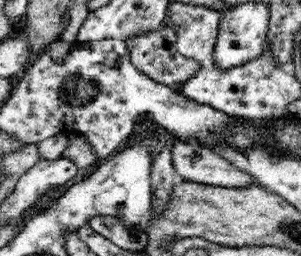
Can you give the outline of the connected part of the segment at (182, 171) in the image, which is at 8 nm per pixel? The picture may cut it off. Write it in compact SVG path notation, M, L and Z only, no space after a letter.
M176 142L172 148L172 163L178 175L192 182L229 188L256 184L256 179L248 171L234 167L216 151L196 142Z

